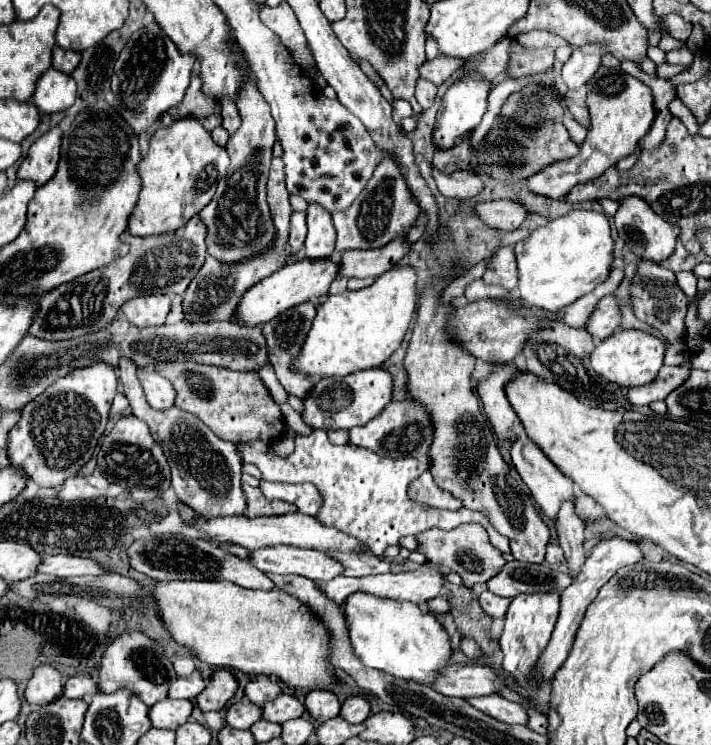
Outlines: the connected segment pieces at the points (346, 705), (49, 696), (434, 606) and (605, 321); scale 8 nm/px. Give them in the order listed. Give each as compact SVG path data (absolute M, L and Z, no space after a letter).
M354 695L354 697L348 697L344 703L342 703L342 709L340 709L340 715L348 721L348 723L364 723L370 715L370 701L362 695Z
M40 665L34 669L34 677L26 687L26 701L32 705L48 705L64 691L64 677L52 665Z
M440 595L428 601L428 608L433 613L445 613L450 610L450 597L448 595Z
M608 295L596 303L584 329L592 335L592 339L606 339L618 329L618 325L620 325L618 301L612 295Z

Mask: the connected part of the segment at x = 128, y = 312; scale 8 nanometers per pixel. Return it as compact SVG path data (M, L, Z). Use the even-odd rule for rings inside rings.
M146 295L130 299L122 313L136 327L156 327L166 321L170 311L170 295Z

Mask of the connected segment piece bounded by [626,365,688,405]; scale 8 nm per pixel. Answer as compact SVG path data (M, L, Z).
M664 365L656 379L642 385L642 387L634 387L628 391L626 401L630 405L650 405L652 401L658 399L666 399L666 395L670 395L670 391L674 391L674 387L680 387L686 381L688 375L688 367L668 367Z

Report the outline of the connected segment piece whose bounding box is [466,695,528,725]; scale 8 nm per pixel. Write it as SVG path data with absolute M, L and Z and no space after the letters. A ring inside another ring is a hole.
M486 695L486 697L472 697L466 699L472 707L480 709L482 713L502 721L502 723L522 723L526 725L528 715L520 703L512 703L500 695Z

